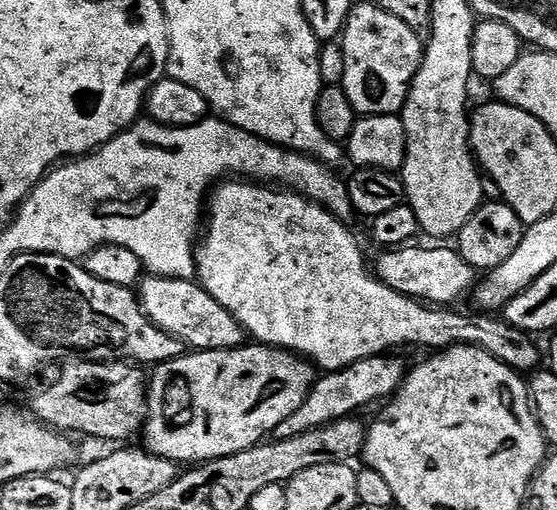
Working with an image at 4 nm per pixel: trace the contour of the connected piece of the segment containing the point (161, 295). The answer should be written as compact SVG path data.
M147 276L138 287L137 297L154 326L169 332L192 351L235 350L248 341L249 335L243 325L225 307L217 304L217 300L213 300L213 296L198 281Z

